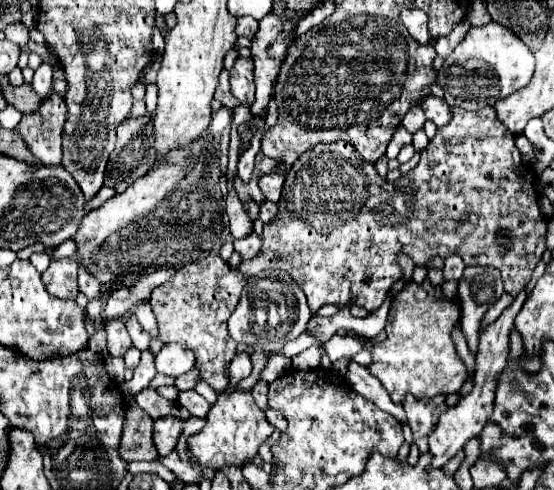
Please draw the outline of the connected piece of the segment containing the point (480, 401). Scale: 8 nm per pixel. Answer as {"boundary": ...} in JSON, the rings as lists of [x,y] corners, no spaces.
{"boundary":[[[522,291],[510,307],[506,307],[502,311],[502,315],[486,329],[480,333],[480,347],[478,347],[478,355],[476,355],[476,373],[474,373],[474,387],[468,395],[464,395],[456,407],[450,407],[446,413],[440,415],[432,437],[428,437],[430,443],[430,455],[432,455],[432,463],[430,467],[440,469],[444,463],[448,463],[460,449],[464,449],[464,445],[468,443],[470,437],[478,435],[484,429],[484,423],[488,421],[488,411],[492,411],[492,399],[496,393],[496,379],[500,377],[502,369],[506,367],[508,361],[508,345],[510,345],[510,331],[514,327],[514,319],[520,313],[524,301],[526,301],[526,293]]]}

